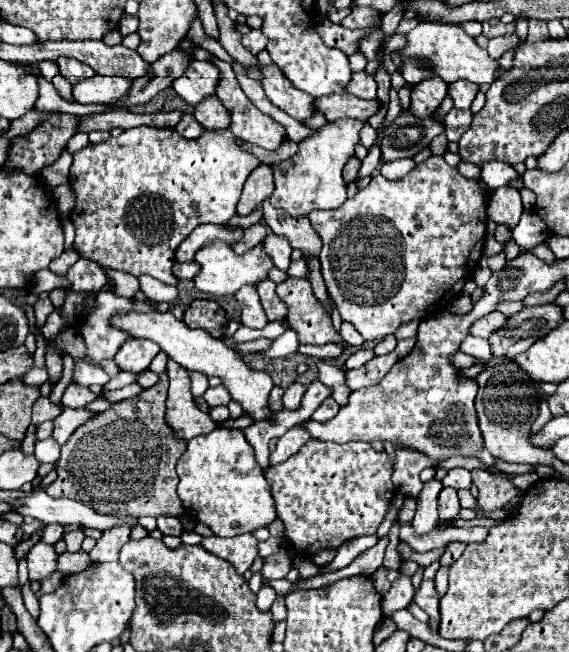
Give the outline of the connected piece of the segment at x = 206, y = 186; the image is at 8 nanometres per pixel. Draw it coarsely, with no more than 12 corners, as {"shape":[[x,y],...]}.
{"shape":[[231,130],[73,152],[81,258],[177,286],[261,162]]}

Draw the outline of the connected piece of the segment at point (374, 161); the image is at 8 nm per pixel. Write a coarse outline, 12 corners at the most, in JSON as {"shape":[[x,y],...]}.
{"shape":[[373,144],[365,156],[359,176],[373,174],[381,164],[379,146]]}

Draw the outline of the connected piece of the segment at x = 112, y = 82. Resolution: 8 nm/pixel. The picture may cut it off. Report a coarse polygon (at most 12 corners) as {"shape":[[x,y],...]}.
{"shape":[[93,76],[73,86],[81,104],[127,98],[129,78]]}

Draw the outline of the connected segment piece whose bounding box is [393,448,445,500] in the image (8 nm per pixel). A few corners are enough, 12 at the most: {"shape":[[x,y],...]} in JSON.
{"shape":[[397,448],[393,484],[419,498],[419,472],[445,458],[427,458],[409,448]]}

